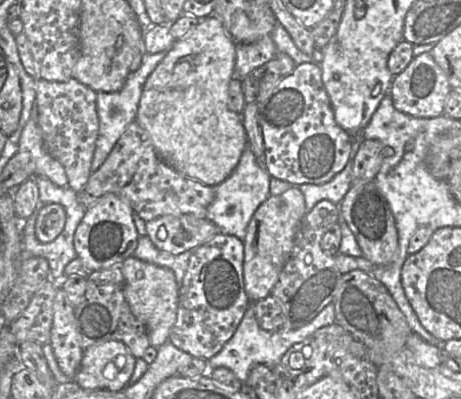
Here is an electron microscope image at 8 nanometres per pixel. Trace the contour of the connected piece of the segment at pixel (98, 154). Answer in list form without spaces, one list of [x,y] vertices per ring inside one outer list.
[[[167,52],[154,54],[145,53],[142,57],[142,63],[138,70],[130,73],[123,88],[118,92],[96,92],[96,107],[99,119],[99,131],[95,145],[95,151],[91,163],[91,173],[97,171],[104,163],[116,142],[129,124],[136,121],[140,97],[143,86],[154,71],[157,65],[163,60]]]

